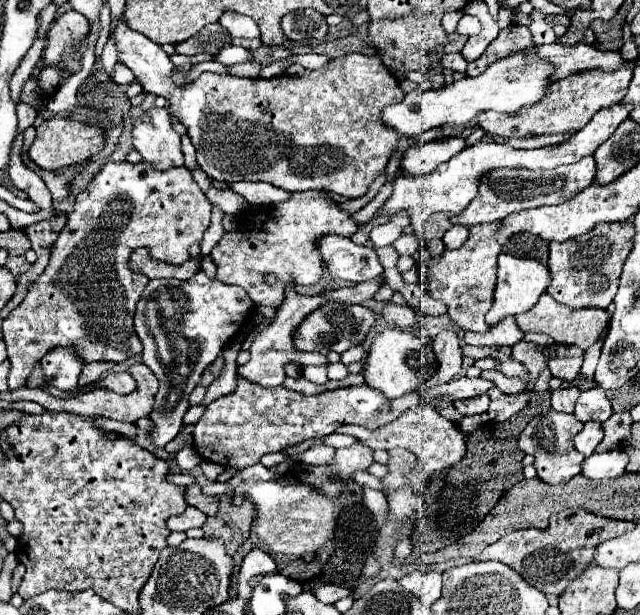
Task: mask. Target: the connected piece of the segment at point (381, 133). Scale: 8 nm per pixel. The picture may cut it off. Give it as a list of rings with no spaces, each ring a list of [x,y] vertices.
[[[120,19],[116,29],[118,61],[132,69],[144,91],[168,99],[170,115],[174,115],[186,129],[198,153],[200,167],[216,181],[264,181],[284,191],[312,191],[324,189],[342,197],[362,197],[376,175],[384,173],[390,155],[394,153],[400,135],[384,125],[382,109],[404,99],[400,81],[384,67],[378,55],[352,53],[332,59],[322,71],[308,71],[302,77],[278,75],[272,79],[240,79],[230,75],[204,72],[194,82],[178,87],[172,81],[172,63],[160,45],[146,39],[142,33],[130,31]]]

